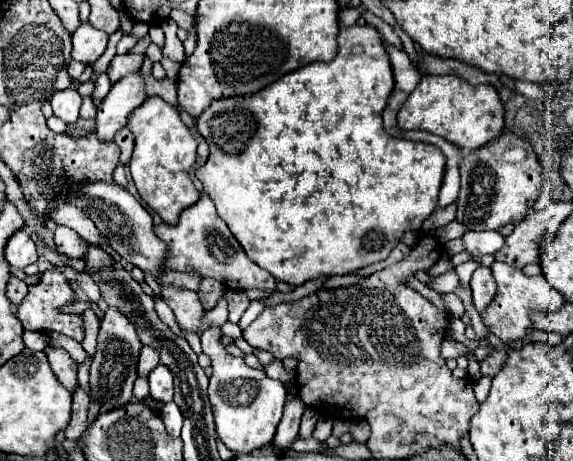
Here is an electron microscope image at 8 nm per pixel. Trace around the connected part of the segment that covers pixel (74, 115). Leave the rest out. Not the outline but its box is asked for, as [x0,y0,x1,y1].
[50,88,80,124]

